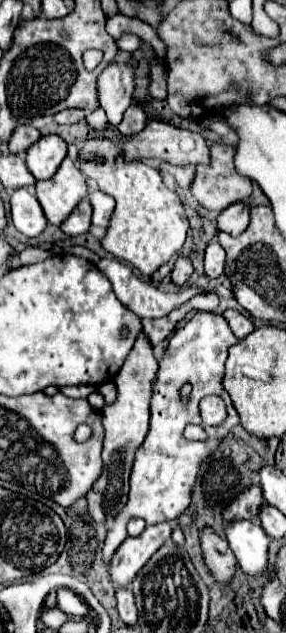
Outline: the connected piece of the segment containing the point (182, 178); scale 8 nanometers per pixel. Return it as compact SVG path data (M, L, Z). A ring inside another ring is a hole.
M162 163L160 171L170 171L170 175L176 179L176 183L182 189L190 189L190 183L194 179L194 165L186 165L186 167L178 167L178 165L170 165L170 163Z

